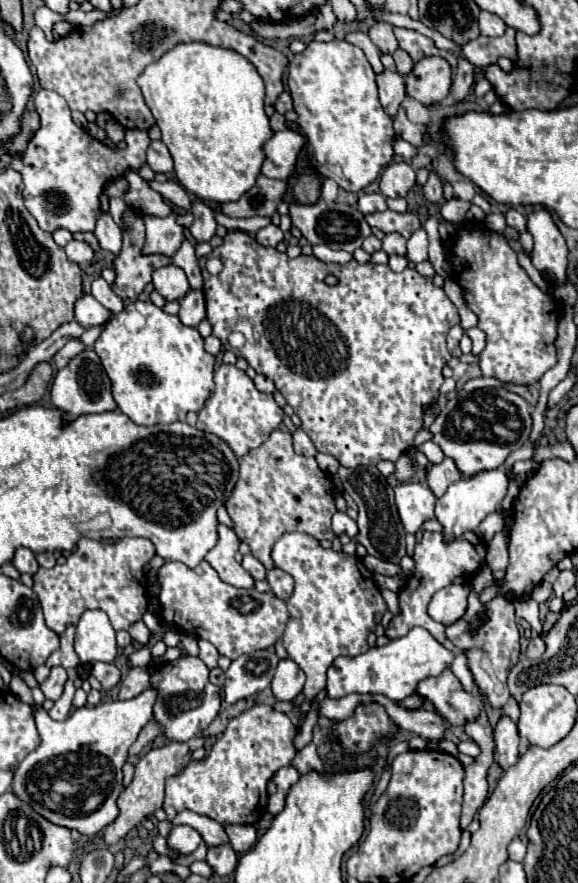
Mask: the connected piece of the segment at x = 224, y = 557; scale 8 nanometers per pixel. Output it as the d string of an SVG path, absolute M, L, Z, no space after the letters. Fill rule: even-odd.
M219 523L219 541L217 545L207 553L207 563L219 573L221 581L233 585L233 587L243 587L251 589L253 587L253 577L235 561L235 553L239 551L239 539L233 529L225 527Z

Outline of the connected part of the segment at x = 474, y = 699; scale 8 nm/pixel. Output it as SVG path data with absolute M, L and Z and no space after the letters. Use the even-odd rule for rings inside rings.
M449 669L443 671L443 675L419 681L417 693L431 701L451 725L465 725L477 719L483 709L483 697L479 699L477 695L465 693L459 679Z

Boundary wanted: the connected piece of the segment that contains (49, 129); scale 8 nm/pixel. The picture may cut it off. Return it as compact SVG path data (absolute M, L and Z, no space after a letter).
M39 91L35 109L41 115L41 129L33 135L23 155L21 177L25 207L47 233L57 229L69 229L71 233L93 231L103 213L99 197L105 191L105 185L123 177L127 171L139 171L147 163L145 151L151 139L147 131L131 129L131 145L123 151L111 149L73 123L67 101L55 91Z

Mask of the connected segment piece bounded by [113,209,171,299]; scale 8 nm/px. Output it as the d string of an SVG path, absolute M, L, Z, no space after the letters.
M129 209L125 213L125 223L129 229L123 231L123 249L115 259L117 281L113 291L123 299L135 299L151 281L153 271L169 265L171 259L165 255L141 255L145 243L143 215Z

